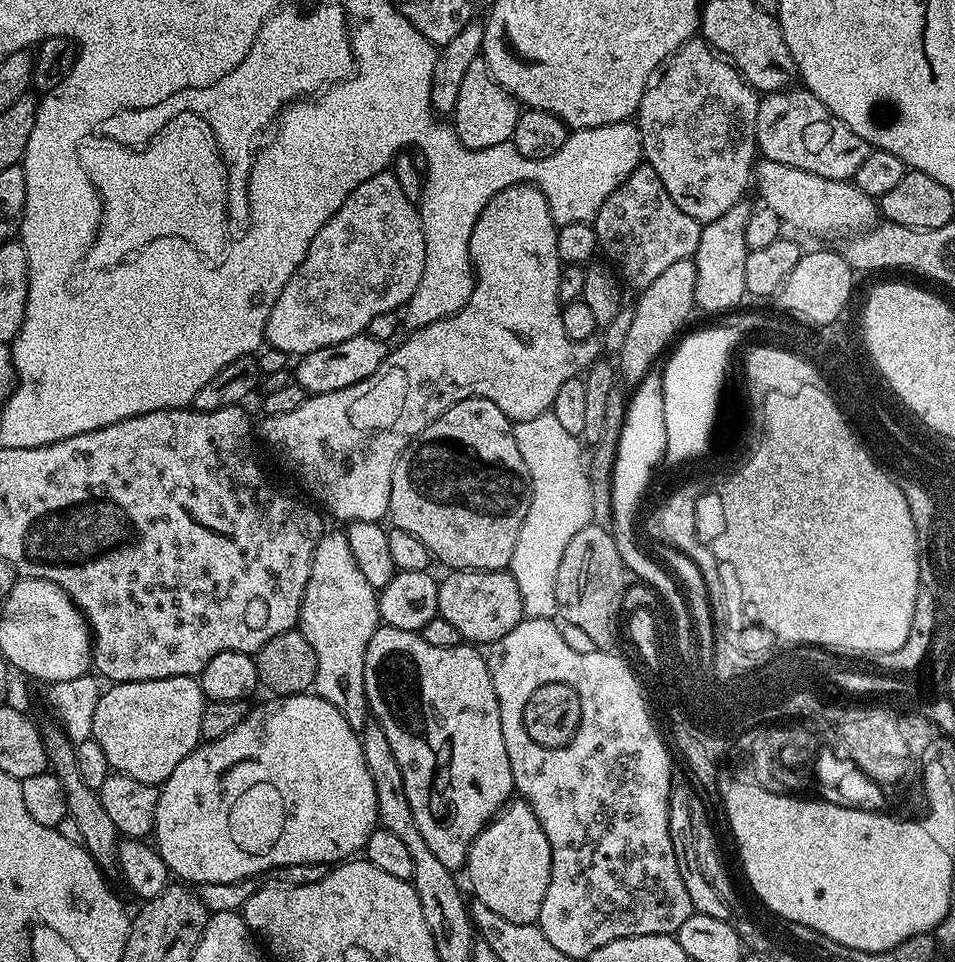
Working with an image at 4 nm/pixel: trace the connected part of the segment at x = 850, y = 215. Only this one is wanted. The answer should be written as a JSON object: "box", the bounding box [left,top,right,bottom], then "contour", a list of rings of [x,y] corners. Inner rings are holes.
{"box":[754,159,879,236],"contour":[[[761,159],[754,168],[754,188],[760,191],[763,207],[774,210],[778,214],[781,225],[797,228],[808,236],[836,236],[842,232],[859,234],[875,227],[879,221],[879,207],[873,197],[866,195],[851,181],[831,180],[818,174],[810,174],[806,170],[798,170],[786,166],[782,162]]]}

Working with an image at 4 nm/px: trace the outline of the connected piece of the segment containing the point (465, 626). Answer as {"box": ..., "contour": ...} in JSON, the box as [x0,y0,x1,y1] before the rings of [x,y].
{"box":[438,568,525,646],"contour":[[[466,568],[449,571],[447,575],[445,580],[439,581],[438,613],[446,618],[446,622],[451,622],[457,627],[461,641],[471,642],[476,646],[491,646],[495,640],[502,638],[502,634],[510,634],[510,630],[514,630],[514,626],[518,626],[518,622],[525,619],[522,590],[518,590],[518,582],[511,571]]]}

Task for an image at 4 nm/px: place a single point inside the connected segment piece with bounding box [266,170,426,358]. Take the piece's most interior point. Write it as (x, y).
(368, 260)

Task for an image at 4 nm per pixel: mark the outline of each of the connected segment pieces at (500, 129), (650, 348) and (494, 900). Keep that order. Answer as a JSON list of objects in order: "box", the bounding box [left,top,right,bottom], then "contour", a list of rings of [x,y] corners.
[{"box":[454,58,521,150],"contour":[[[479,58],[470,64],[463,75],[454,111],[454,127],[464,145],[470,150],[486,150],[490,146],[509,143],[514,134],[514,126],[518,126],[521,111],[516,97],[508,93],[490,74],[486,61]]]},{"box":[618,260,695,370],"contour":[[[679,260],[674,262],[674,266],[662,270],[662,274],[655,276],[647,288],[639,293],[640,301],[635,301],[634,304],[634,322],[631,323],[630,330],[626,331],[626,340],[618,355],[622,367],[648,370],[655,362],[656,355],[677,339],[676,331],[687,322],[688,315],[694,312],[695,285],[695,263],[692,260]]]},{"box":[466,798,551,924],"contour":[[[519,798],[509,800],[481,830],[478,838],[474,838],[466,865],[471,895],[494,910],[494,914],[523,924],[539,921],[546,886],[550,886],[551,869],[550,842],[532,807]]]}]

